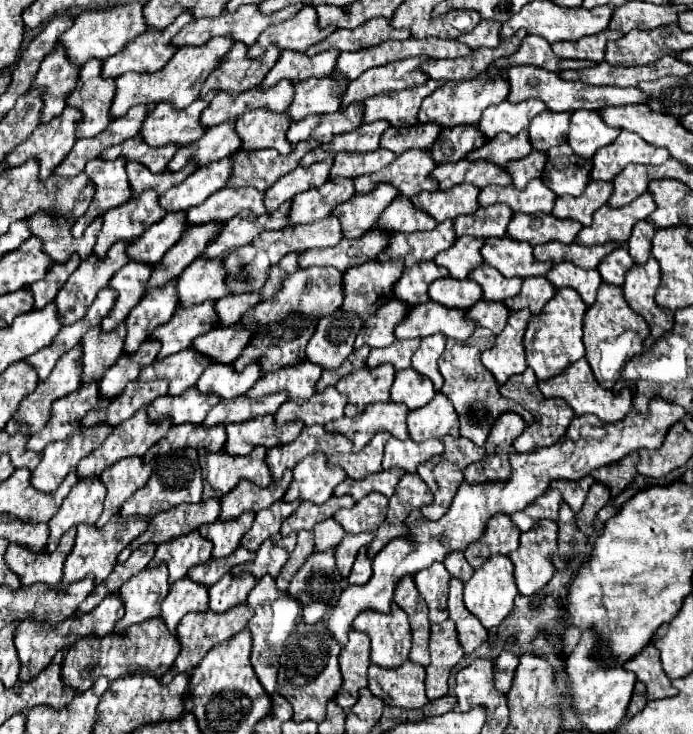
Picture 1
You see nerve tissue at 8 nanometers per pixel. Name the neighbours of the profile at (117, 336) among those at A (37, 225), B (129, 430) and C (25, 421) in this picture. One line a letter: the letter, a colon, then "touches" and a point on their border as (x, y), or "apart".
A: apart
B: apart
C: touches (80, 363)

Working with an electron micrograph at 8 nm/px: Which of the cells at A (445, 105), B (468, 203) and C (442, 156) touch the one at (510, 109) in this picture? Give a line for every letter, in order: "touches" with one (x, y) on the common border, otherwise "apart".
A: touches (488, 107)
B: apart
C: touches (482, 131)

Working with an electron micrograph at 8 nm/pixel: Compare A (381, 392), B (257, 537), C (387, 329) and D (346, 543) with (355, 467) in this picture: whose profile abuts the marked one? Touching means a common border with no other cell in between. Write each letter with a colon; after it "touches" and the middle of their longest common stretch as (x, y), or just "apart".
A: apart
B: apart
C: apart
D: apart

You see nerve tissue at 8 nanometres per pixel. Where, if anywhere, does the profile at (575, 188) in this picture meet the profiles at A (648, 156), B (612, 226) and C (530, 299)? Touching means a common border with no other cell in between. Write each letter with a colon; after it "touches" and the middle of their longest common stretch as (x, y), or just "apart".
A: touches (591, 169)
B: apart
C: apart

